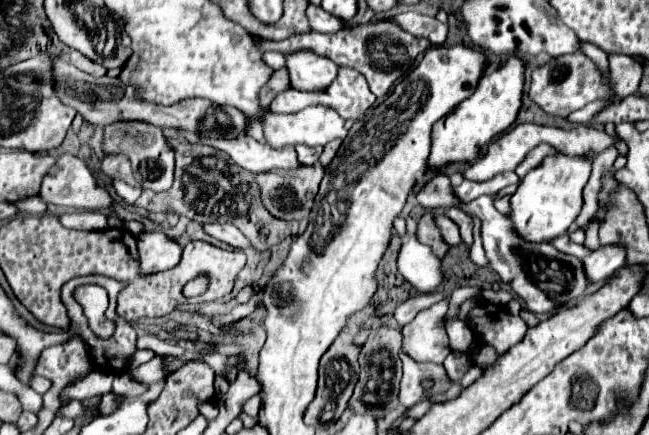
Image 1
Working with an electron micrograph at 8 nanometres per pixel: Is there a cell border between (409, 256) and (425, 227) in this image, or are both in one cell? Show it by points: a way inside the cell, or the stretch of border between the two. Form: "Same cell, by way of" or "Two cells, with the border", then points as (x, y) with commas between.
Two cells, with the border (417, 222), (415, 232), (417, 240), (421, 242), (421, 244), (426, 244), (426, 247), (431, 248), (435, 256), (438, 256), (440, 259), (442, 259)

